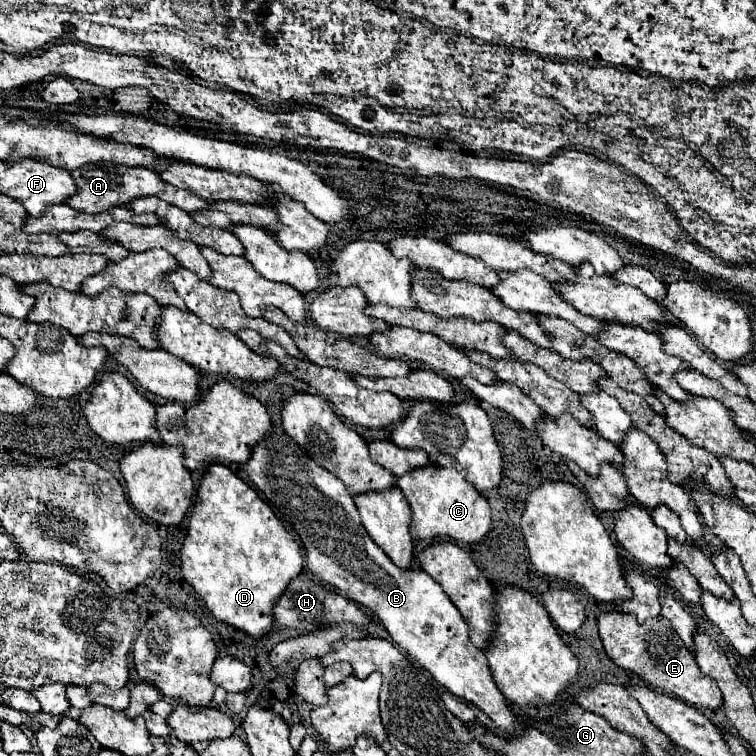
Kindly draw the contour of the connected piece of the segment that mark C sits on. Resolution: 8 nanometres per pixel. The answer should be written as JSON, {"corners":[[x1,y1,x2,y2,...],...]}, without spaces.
{"corners":[[435,463,411,469,397,477,397,487,403,491,411,507,409,533,415,539,451,537,461,543,477,543,491,529,491,509,487,499,465,481,465,475,453,467,439,467]]}

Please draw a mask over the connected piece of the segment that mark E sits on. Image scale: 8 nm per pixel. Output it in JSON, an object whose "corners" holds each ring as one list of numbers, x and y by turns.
{"corners":[[611,611,599,615,597,629,605,653,619,667,637,673,649,685,661,689,663,693,669,693,671,697,685,699,695,707,717,709,721,705,721,691,717,683,701,673,693,653,683,645,683,641,677,637,677,633,669,625,669,621,665,621,665,617,651,617,639,625,633,613]]}

